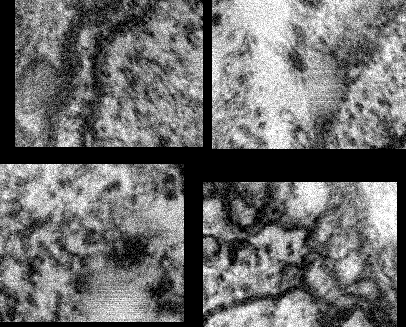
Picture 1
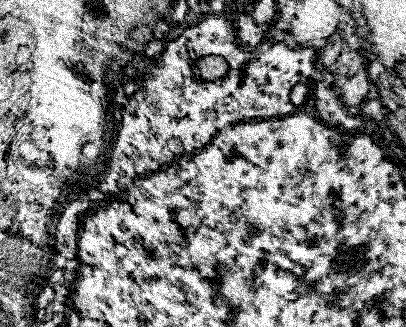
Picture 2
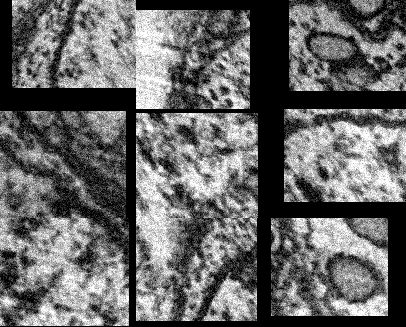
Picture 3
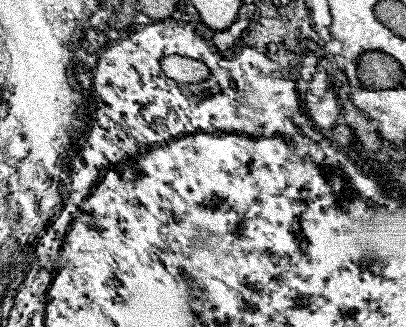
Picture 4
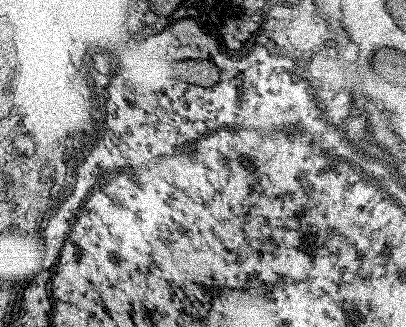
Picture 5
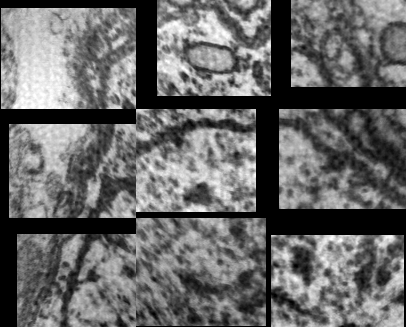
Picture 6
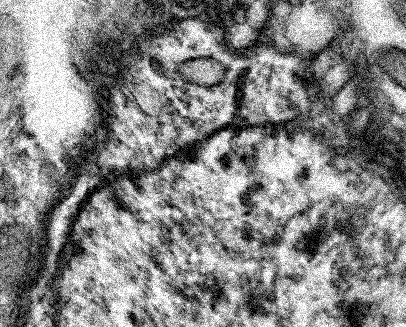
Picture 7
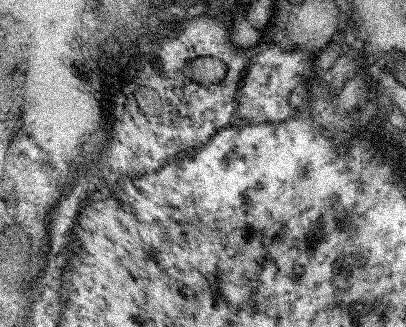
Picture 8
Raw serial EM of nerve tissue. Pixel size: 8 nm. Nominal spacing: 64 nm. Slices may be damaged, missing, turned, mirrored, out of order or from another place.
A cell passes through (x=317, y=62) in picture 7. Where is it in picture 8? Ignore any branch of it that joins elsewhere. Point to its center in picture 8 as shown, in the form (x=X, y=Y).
(x=326, y=60)

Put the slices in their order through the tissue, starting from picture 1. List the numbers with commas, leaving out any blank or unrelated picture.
1, 2, 8, 7, 5, 6, 4, 3

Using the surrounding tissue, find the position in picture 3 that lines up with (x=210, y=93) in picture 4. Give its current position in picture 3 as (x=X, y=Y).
(x=363, y=74)

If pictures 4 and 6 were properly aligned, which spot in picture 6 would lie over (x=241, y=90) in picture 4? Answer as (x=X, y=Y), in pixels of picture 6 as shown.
(x=262, y=77)

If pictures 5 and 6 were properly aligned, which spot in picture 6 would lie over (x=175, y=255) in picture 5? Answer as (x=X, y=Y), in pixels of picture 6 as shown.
(x=170, y=254)

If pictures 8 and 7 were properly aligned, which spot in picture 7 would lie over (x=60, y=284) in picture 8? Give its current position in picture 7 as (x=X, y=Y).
(x=60, y=284)

